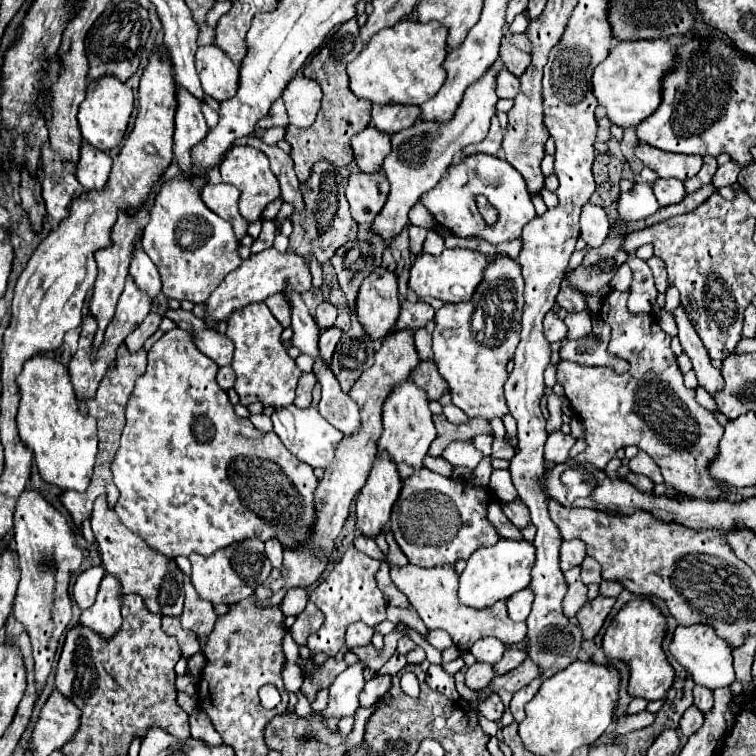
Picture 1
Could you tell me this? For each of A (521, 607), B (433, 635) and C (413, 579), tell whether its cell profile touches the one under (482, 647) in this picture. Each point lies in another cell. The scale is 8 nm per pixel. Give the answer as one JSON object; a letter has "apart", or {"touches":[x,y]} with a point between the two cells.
{"A":"apart","B":"apart","C":{"touches":[489,636]}}

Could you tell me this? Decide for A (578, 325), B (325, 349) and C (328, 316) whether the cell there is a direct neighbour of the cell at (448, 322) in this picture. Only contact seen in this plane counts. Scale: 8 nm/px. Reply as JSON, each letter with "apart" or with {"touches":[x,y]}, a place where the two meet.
{"A":"apart","B":"apart","C":"apart"}

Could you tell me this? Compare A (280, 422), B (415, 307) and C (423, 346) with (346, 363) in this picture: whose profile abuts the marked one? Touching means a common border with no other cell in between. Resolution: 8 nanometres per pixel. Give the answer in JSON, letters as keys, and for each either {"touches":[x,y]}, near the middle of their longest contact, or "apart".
{"A":"apart","B":"apart","C":"apart"}

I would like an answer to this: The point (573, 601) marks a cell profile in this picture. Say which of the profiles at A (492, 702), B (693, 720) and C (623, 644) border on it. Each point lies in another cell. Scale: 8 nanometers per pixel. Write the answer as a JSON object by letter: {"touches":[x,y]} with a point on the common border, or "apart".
{"A":"apart","B":"apart","C":"apart"}

